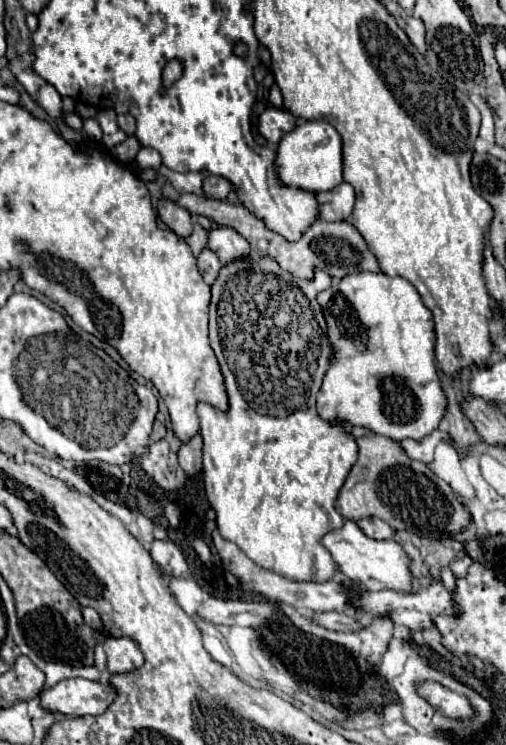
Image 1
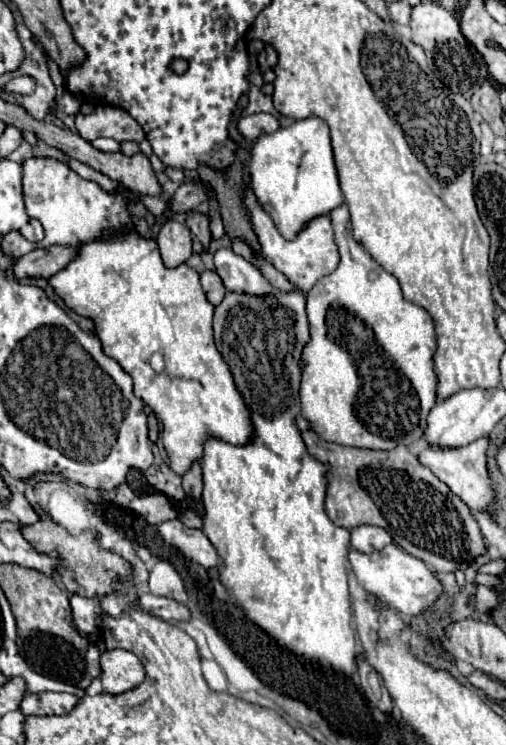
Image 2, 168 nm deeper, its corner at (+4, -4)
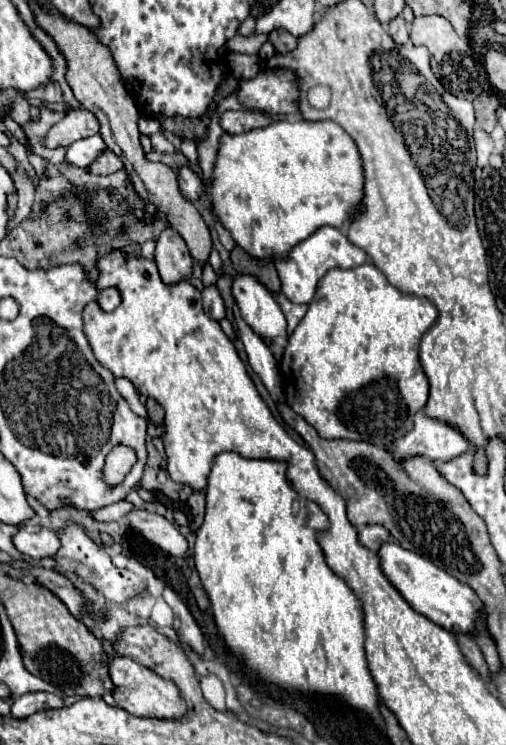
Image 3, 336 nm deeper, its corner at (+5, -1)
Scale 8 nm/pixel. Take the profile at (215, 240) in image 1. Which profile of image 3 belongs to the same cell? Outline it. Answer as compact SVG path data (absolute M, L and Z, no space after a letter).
M236 275L232 281L232 297L240 307L242 319L254 329L256 335L274 351L276 359L282 357L286 345L286 319L274 295L252 275Z

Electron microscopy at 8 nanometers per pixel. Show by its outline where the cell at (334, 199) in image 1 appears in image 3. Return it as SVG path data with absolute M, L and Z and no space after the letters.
M364 263L364 265L358 265L354 269L330 269L318 281L318 289L316 289L312 303L308 305L308 313L304 315L300 325L294 329L294 333L288 337L288 345L286 345L282 361L280 361L280 371L284 377L284 391L286 391L286 403L296 413L300 413L324 439L354 439L354 441L370 441L374 445L388 447L390 443L404 437L412 429L414 415L426 407L430 385L428 385L428 379L426 379L422 363L420 363L420 339L434 325L436 317L438 317L436 307L428 299L402 295L394 285L390 285L390 281L384 277L384 273L380 273L380 269L376 269L376 265L372 265L372 263Z

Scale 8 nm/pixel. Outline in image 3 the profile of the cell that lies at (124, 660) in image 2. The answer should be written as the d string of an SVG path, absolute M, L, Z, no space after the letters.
M116 655L108 663L108 671L110 671L112 683L114 683L112 697L114 697L116 705L126 709L128 713L138 715L138 717L164 717L164 719L176 719L176 717L184 715L186 705L180 697L178 687L172 681L166 681L166 679L158 677L156 673L152 673L148 667L136 663L130 657Z

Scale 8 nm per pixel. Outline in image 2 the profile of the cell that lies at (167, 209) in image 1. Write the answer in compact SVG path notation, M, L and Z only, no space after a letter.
M169 220L157 236L157 246L167 268L181 266L191 258L191 232L185 224Z

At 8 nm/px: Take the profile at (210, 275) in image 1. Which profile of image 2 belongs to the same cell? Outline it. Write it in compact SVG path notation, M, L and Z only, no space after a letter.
M203 272L203 274L201 274L201 286L203 286L203 290L205 290L207 300L209 300L213 306L221 304L221 300L223 300L223 296L225 296L227 290L225 290L221 278L219 278L215 272Z

